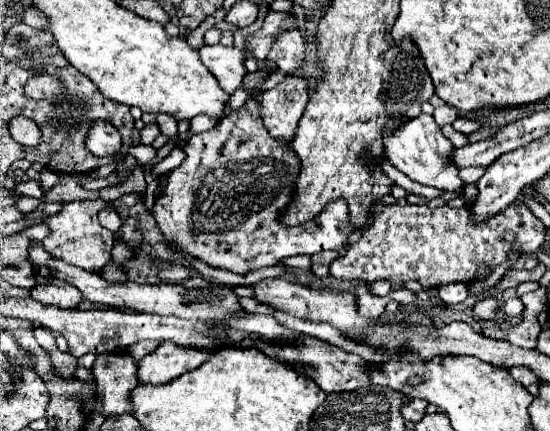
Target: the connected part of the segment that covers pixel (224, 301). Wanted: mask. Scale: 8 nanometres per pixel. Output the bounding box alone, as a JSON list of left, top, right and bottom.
[28,246,242,322]

